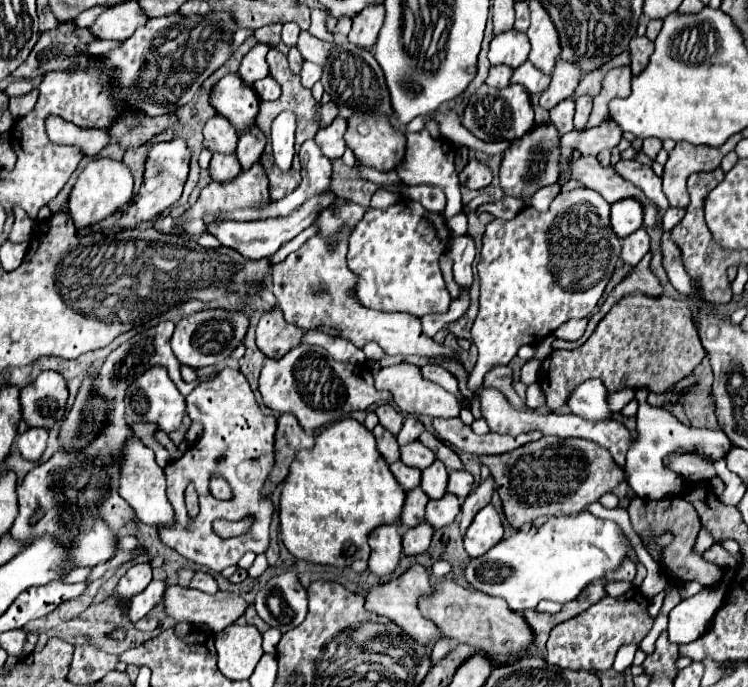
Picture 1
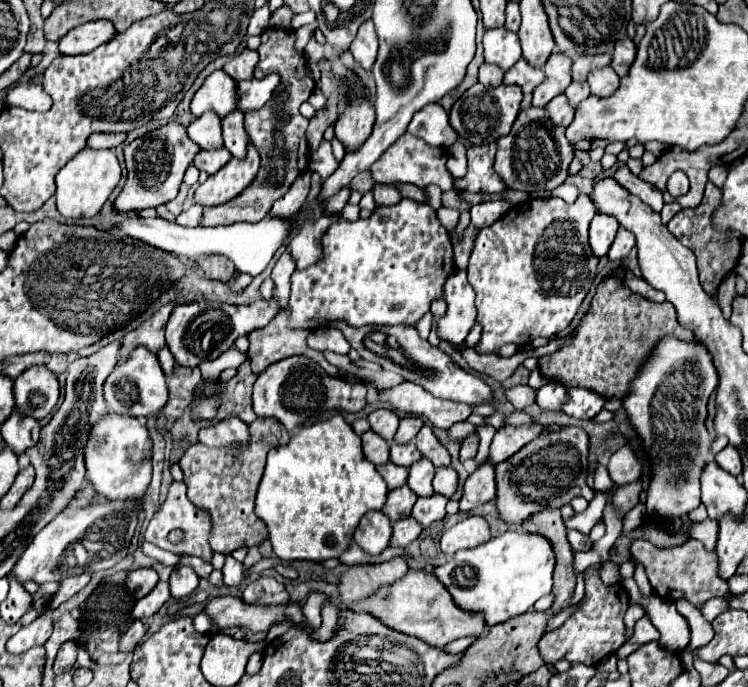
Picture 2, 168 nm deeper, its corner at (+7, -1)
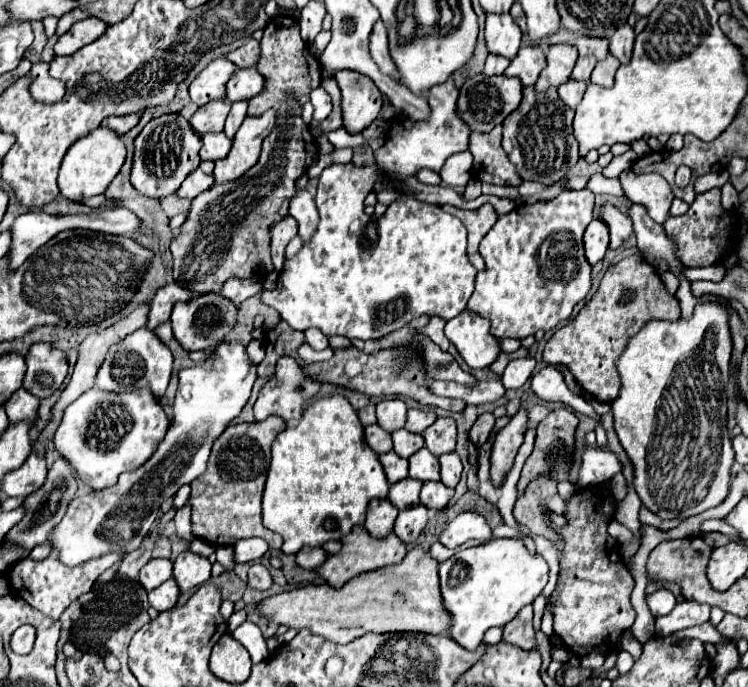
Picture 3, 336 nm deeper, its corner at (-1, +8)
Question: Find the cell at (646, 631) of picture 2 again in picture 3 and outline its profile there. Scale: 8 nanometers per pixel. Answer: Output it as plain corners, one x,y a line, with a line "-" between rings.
685,600
685,603
677,604
669,615
655,619
655,633
657,635
671,635
675,631
707,623
709,611
711,611
709,605
699,605
699,603

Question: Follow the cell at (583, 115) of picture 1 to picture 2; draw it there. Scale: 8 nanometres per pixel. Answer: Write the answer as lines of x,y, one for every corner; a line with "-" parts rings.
571,82
571,86
565,90
565,96
569,98
569,104
577,108
583,100
589,98
589,86
587,82

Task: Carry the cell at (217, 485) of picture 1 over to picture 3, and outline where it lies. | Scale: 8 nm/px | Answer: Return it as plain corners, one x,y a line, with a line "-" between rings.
269,417
261,423
253,421
229,425
223,431
223,435
213,445
211,457
207,461
207,471
191,483
189,507
195,537
215,547
231,547
245,537
261,537
269,543
271,549
281,547
281,537
265,529
261,523
261,497
271,459
271,443
283,429
283,419

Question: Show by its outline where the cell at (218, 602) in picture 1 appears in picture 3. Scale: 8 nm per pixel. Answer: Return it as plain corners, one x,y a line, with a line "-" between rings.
415,545
407,551
401,563
373,569
369,573
353,577
341,589
335,589
327,583
325,585
305,585
305,587
297,587
297,589
291,589
291,591
285,591
285,593
279,593
279,595
273,595
261,601
259,609
267,619
279,625
293,627
297,631
309,629
311,633
321,635
341,645
353,639
359,639
367,633
435,633
437,635
437,633
445,633
447,621
451,621
447,613
443,613
443,599
439,597
437,567
439,563
429,553
425,553
425,549
421,545

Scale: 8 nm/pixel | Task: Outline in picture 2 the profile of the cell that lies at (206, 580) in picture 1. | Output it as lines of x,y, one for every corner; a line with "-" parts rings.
183,566
179,570
175,568
169,584
171,584
171,596
173,598
183,598
183,596
189,596
189,594
195,592
195,588
199,584
199,576
189,566

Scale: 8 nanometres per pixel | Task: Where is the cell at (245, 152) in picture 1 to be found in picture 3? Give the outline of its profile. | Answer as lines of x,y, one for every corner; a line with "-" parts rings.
235,101
235,103
231,105
231,111
229,111
229,115
227,115
225,129
223,129
223,131
227,133
227,137
233,137
233,135
237,133
237,129
241,127
245,115
247,115
247,101

